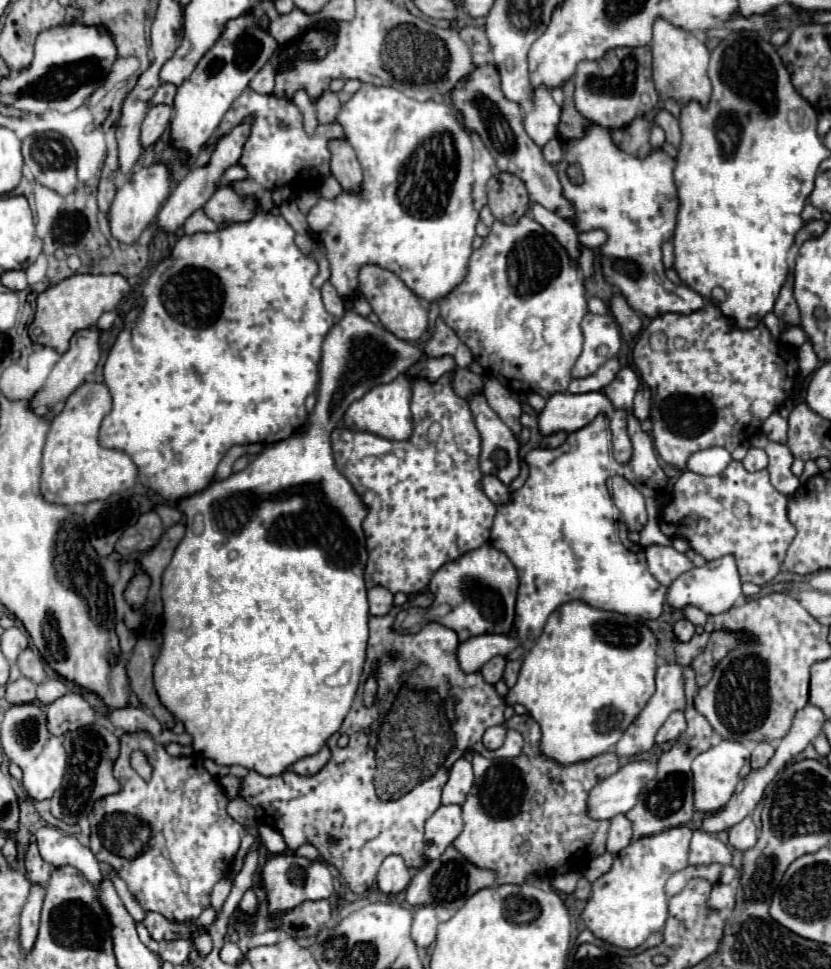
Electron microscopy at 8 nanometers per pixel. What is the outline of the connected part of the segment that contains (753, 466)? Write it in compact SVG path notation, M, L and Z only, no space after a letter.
M752 447L752 449L748 451L748 455L744 457L742 465L744 465L744 469L748 469L748 471L760 471L760 469L766 469L768 457L766 457L766 453L764 453L762 449L754 449L754 447Z

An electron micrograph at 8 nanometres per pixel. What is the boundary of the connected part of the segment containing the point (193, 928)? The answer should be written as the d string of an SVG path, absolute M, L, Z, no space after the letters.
M206 909L200 915L200 919L196 919L196 921L168 921L160 913L146 911L144 925L146 925L146 929L154 941L170 943L176 939L194 939L196 935L206 931L206 927L212 925L212 919L214 919L212 909Z

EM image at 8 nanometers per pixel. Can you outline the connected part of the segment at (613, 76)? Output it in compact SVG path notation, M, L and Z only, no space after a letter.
M650 47L614 49L598 61L582 61L574 75L576 109L592 123L604 129L618 129L632 123L634 117L650 113L660 97L652 83Z

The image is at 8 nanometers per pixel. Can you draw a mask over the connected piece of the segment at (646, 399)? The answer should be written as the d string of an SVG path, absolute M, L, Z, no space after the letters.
M640 389L640 391L636 393L632 413L634 413L634 417L640 419L640 421L648 419L648 415L650 415L650 391L648 391L648 389Z

